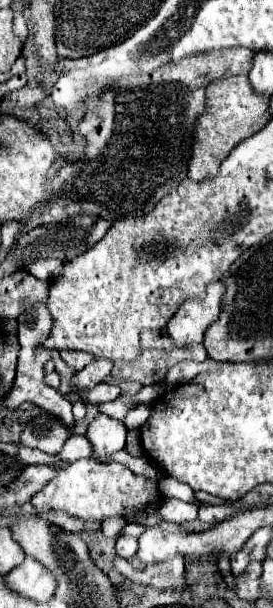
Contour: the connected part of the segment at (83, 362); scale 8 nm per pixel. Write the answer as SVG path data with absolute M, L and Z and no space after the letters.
M66 349L66 351L60 351L60 357L62 357L62 361L66 363L66 365L70 365L70 367L74 367L74 369L84 369L90 361L94 361L94 355L90 355L90 353L84 353L84 351L70 351L70 349Z

